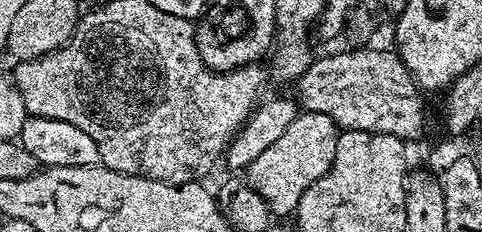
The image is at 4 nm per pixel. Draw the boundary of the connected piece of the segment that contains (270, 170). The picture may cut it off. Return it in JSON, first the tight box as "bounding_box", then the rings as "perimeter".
{"bounding_box":[246,111,338,216],"perimeter":[[[304,111],[297,114],[290,129],[286,129],[286,133],[282,133],[282,137],[278,137],[278,141],[274,141],[270,149],[265,149],[257,160],[250,161],[246,168],[248,184],[255,189],[258,197],[262,197],[262,201],[266,201],[273,216],[291,216],[298,201],[302,201],[302,193],[306,193],[306,189],[310,189],[314,181],[328,172],[334,161],[337,134],[338,128],[333,119],[326,117],[324,113]]]}

